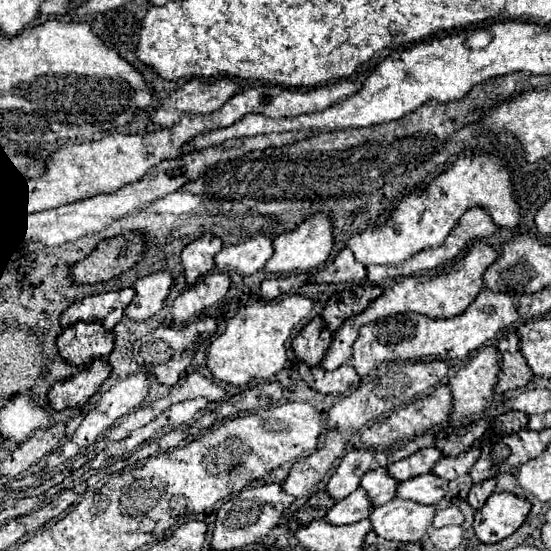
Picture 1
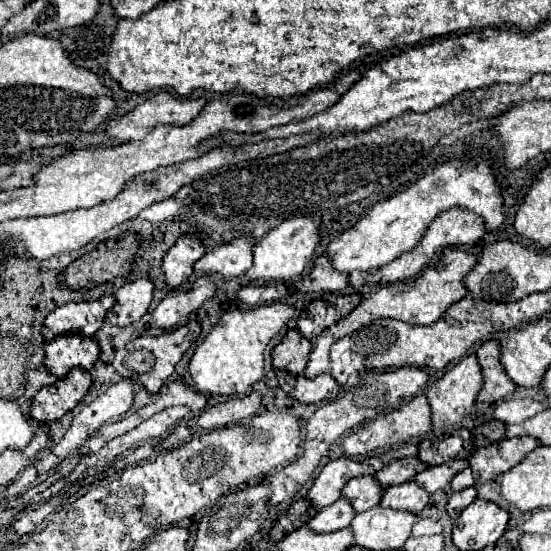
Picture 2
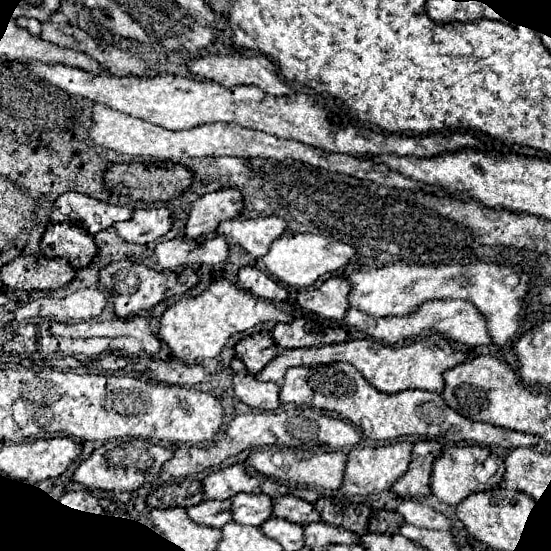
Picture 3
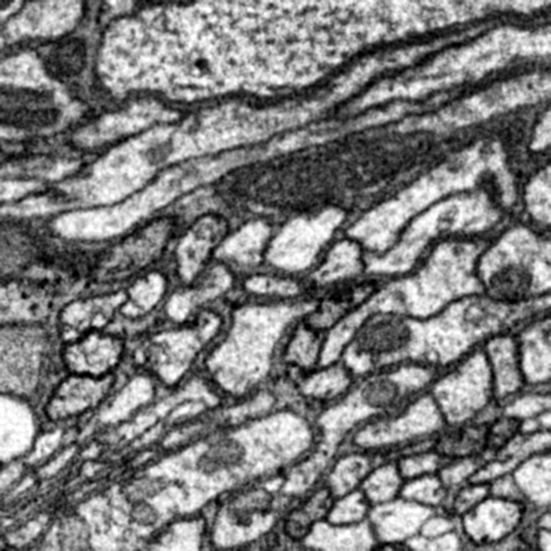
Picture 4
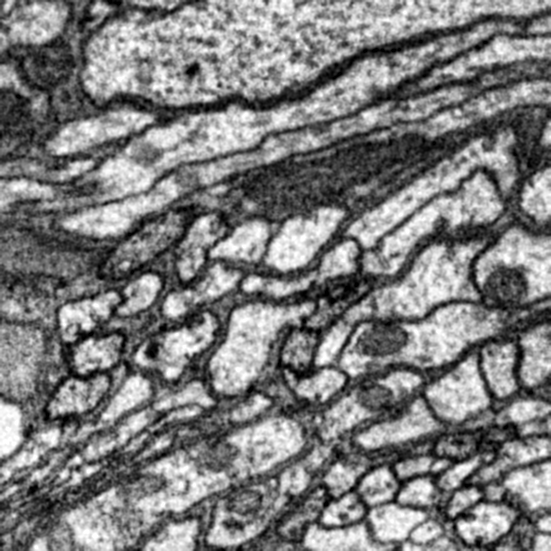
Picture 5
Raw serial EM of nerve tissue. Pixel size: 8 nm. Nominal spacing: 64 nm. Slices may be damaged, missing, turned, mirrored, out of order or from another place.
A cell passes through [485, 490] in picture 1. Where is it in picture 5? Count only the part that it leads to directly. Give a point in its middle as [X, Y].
[464, 499]

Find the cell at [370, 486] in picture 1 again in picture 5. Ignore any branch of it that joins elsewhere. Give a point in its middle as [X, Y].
[379, 486]

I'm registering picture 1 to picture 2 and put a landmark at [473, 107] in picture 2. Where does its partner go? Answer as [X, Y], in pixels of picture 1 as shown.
[498, 95]

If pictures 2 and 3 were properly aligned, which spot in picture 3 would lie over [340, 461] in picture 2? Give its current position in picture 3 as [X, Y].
[237, 468]

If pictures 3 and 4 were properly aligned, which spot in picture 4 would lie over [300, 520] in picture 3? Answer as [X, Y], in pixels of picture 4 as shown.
[421, 474]

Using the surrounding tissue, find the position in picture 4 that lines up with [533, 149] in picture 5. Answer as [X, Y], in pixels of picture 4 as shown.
[542, 142]

